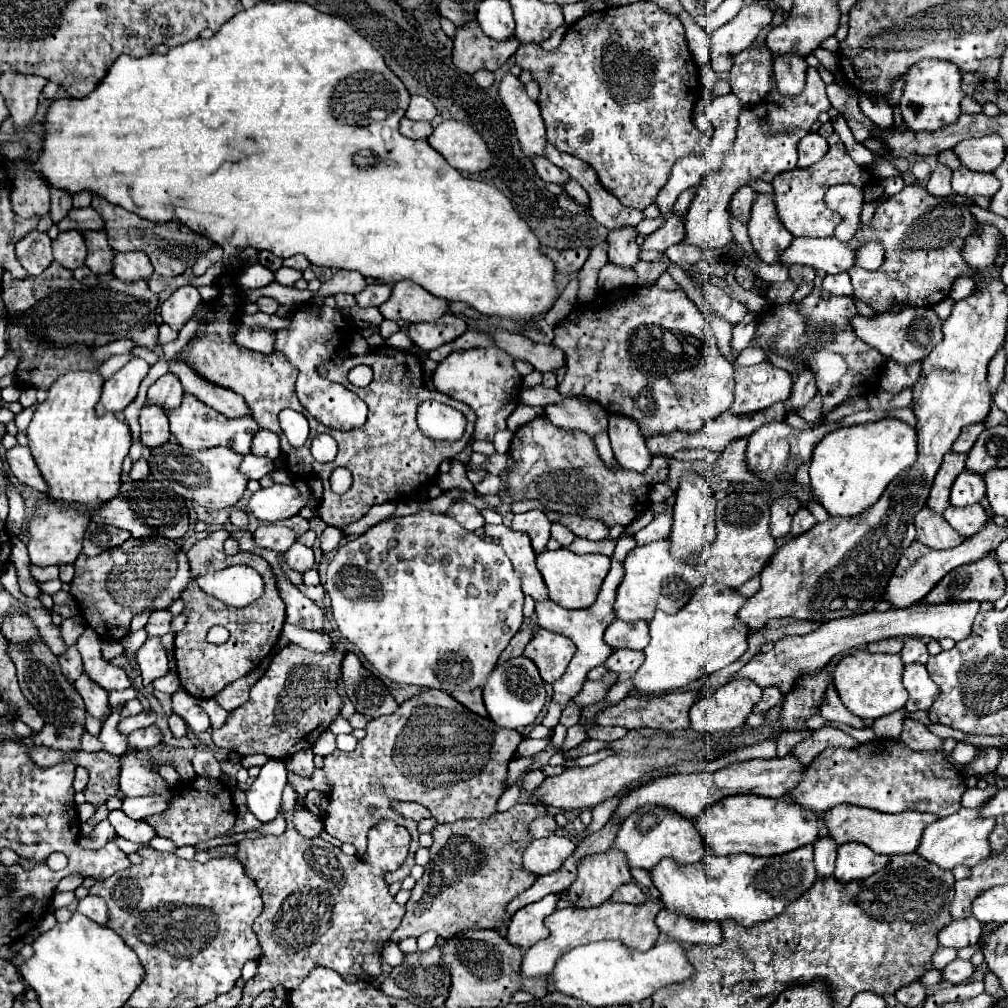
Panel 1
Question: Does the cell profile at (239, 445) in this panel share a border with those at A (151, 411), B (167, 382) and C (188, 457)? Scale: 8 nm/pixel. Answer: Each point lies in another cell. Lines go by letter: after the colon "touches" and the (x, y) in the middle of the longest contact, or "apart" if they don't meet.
A: touches (168, 425)
B: touches (178, 405)
C: touches (206, 448)

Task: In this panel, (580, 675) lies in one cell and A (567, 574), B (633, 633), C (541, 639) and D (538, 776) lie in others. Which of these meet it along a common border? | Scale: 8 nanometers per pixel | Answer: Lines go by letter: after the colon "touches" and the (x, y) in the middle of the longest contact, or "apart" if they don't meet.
A: touches (592, 603)
B: touches (603, 635)
C: touches (569, 639)
D: apart

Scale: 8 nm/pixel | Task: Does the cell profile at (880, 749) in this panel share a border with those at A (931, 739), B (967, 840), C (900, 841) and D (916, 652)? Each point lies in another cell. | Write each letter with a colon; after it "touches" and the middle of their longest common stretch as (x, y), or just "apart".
A: touches (915, 749)
B: touches (951, 814)
C: touches (882, 811)
D: apart

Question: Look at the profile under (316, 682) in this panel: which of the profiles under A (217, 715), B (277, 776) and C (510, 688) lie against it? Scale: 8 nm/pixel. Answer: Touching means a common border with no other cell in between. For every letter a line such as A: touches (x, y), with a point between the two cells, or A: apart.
A: touches (223, 723)
B: touches (276, 758)
C: apart

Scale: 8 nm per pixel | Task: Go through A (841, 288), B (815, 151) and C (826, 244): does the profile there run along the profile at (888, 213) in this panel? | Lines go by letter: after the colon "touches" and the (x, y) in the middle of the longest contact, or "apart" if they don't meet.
A: touches (851, 283)
B: apart
C: touches (851, 246)

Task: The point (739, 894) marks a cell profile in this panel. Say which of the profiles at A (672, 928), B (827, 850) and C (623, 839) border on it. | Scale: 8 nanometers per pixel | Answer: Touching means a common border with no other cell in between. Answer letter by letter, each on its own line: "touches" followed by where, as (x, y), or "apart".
A: touches (690, 917)
B: touches (813, 861)
C: touches (676, 862)

